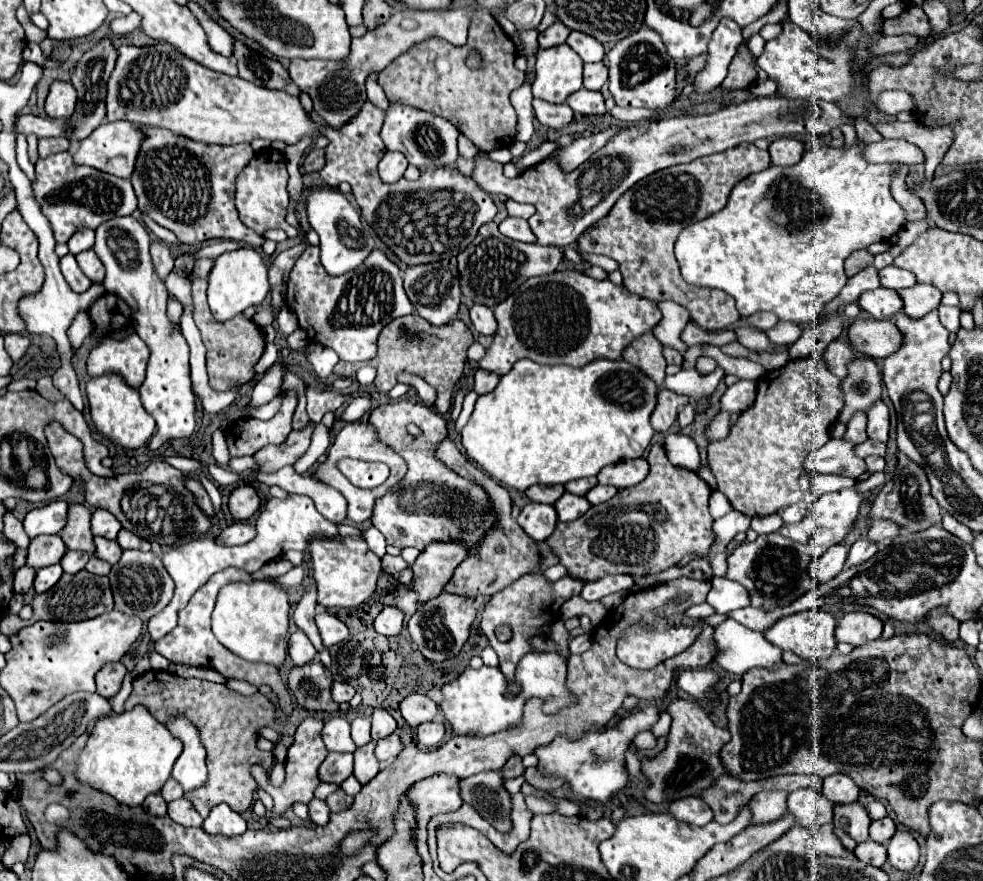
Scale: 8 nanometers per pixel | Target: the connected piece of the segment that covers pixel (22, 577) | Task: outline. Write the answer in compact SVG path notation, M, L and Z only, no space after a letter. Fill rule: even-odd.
M29 566L19 568L19 570L15 572L15 586L13 586L15 594L27 592L27 590L33 586L33 578L35 578L35 570L33 570L33 568L29 568Z

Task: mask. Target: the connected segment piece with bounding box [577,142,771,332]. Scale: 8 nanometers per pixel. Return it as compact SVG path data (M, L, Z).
M743 142L725 152L697 158L689 164L675 164L661 172L653 172L629 188L605 218L579 236L577 250L615 258L629 292L653 302L673 300L687 308L691 322L703 330L723 330L741 318L733 296L723 290L687 284L673 256L673 244L677 234L687 224L703 220L705 216L721 210L739 180L753 172L763 172L769 168L769 164L771 160L767 150L759 150L755 144Z

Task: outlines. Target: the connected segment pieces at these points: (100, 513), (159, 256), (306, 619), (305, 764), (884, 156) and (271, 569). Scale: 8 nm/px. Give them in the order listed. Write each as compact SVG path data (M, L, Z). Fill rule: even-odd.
M95 510L91 516L91 532L95 536L103 536L107 540L115 540L117 532L121 530L121 524L117 522L115 516L107 510Z
M153 242L151 244L151 260L153 260L153 268L155 268L159 280L165 282L167 276L171 274L171 270L173 270L173 258L171 258L169 248L165 244Z
M309 586L309 588L305 588L305 594L293 612L293 622L307 634L307 638L317 648L317 652L321 652L321 650L325 650L325 646L321 642L321 636L319 636L315 620L313 620L315 614L317 614L317 592L315 592L315 586Z
M313 716L305 718L295 730L295 742L293 742L293 746L289 748L289 754L287 754L287 764L285 764L287 776L285 776L283 786L279 786L279 788L273 788L271 784L263 786L275 800L275 812L283 812L293 802L305 802L307 804L313 798L313 792L321 782L319 774L317 774L317 768L327 756L327 748L325 748L323 740L321 740L321 728L323 728L321 720L317 720Z
M881 140L877 144L867 144L863 148L863 158L871 164L883 164L883 162L923 164L925 162L921 148L905 140Z
M275 558L273 562L269 562L269 564L265 564L259 572L255 572L253 574L253 578L255 580L263 580L265 576L271 576L271 578L275 578L275 576L281 576L281 574L285 574L285 572L289 572L293 566L285 560L285 558Z

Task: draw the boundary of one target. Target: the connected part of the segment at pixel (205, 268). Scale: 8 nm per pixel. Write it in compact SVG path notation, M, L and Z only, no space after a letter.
M207 258L197 260L193 268L193 278L207 278L211 272L211 266L213 266L213 260L207 260Z

